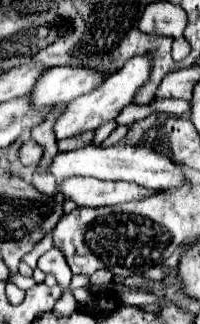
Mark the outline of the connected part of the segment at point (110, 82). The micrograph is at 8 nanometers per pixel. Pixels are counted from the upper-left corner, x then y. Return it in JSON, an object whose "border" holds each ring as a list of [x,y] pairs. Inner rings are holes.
{"border":[[[148,52],[146,56],[134,56],[124,64],[124,68],[110,74],[102,82],[102,88],[94,88],[94,92],[90,92],[86,96],[80,96],[78,100],[72,100],[68,104],[66,112],[62,112],[60,118],[56,120],[56,126],[54,126],[56,140],[70,138],[70,136],[76,136],[76,134],[86,132],[86,130],[96,130],[100,124],[114,120],[122,112],[124,106],[134,102],[136,92],[148,82],[150,70],[152,70],[152,60],[154,60],[154,52]]]}

